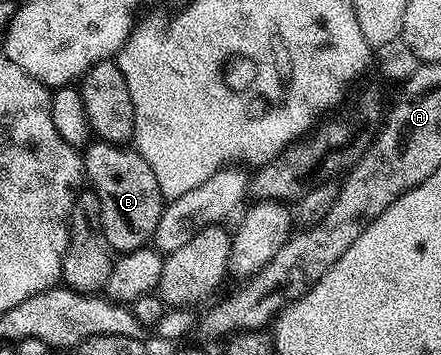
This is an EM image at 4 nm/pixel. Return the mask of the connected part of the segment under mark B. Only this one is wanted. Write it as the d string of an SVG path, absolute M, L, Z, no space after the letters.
M90 141L83 150L83 174L88 185L99 196L103 236L115 252L126 254L153 241L153 233L167 203L165 193L136 148L116 142Z

